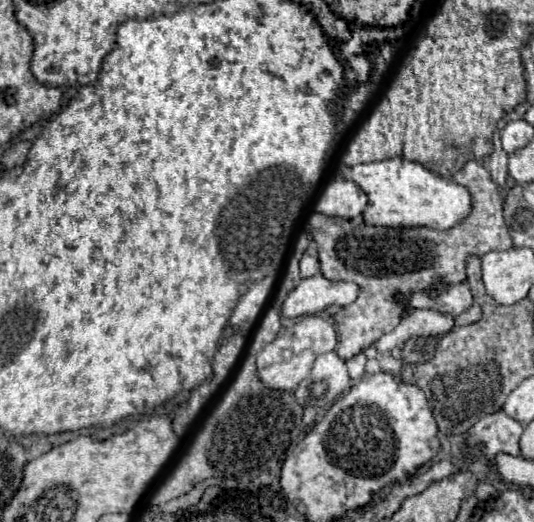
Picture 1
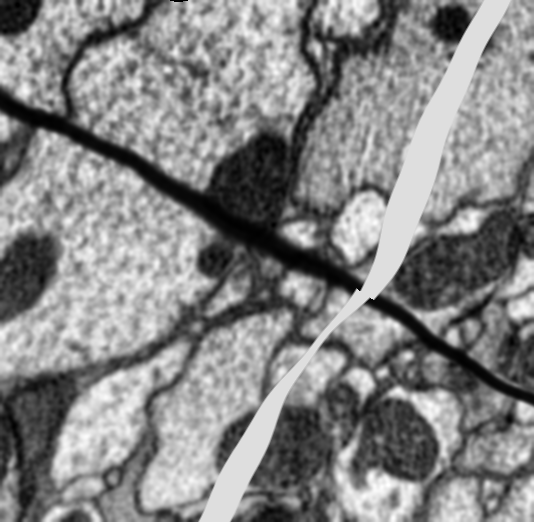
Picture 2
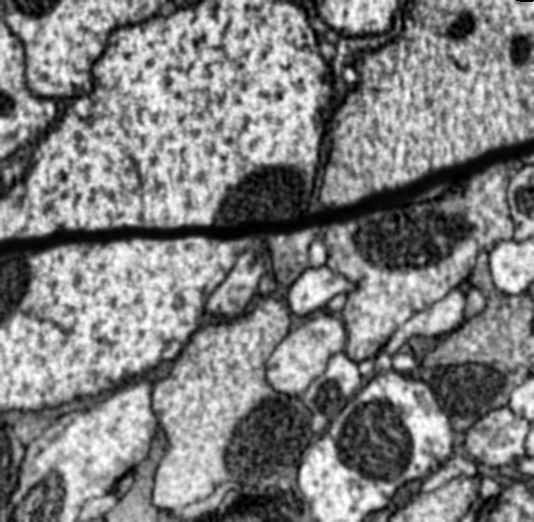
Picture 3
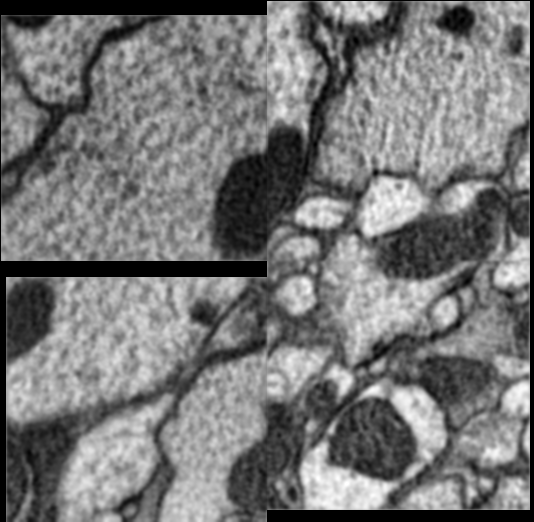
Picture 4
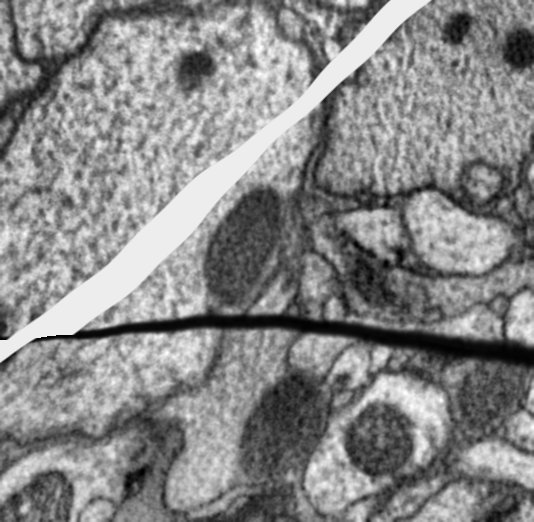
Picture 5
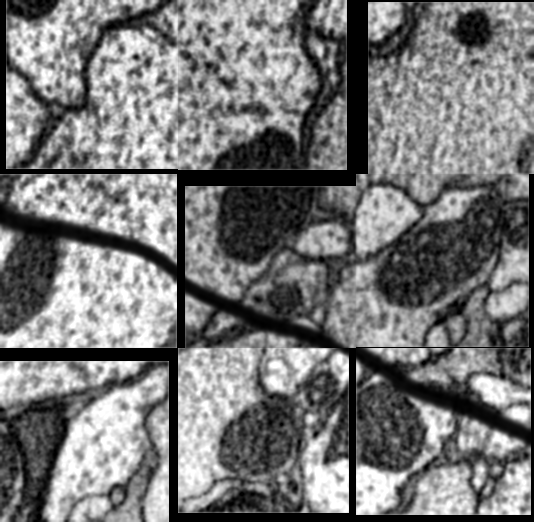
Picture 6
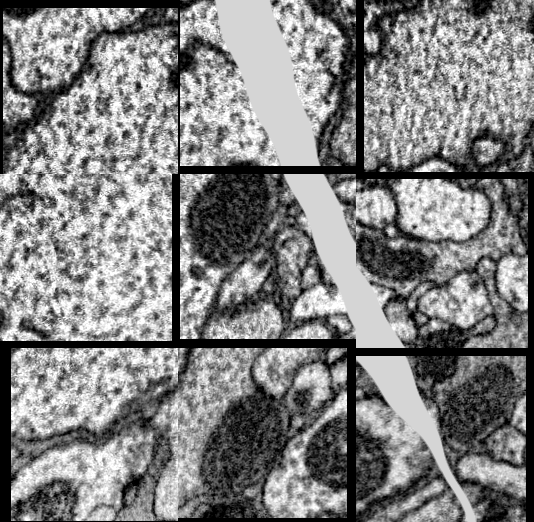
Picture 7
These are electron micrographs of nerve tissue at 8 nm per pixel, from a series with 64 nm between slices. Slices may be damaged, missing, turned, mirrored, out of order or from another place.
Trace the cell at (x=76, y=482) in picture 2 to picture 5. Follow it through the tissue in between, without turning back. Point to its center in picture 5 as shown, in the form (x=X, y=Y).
(x=99, y=514)

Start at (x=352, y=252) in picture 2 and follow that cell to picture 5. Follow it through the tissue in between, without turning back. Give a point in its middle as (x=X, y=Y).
(x=445, y=237)

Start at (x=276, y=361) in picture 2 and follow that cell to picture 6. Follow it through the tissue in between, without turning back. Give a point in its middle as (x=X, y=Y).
(x=289, y=360)

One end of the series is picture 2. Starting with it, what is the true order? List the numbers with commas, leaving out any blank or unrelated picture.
2, 6, 4, 3, 1, 7, 5

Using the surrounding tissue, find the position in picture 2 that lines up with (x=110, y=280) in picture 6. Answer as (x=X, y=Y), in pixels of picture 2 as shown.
(x=109, y=279)

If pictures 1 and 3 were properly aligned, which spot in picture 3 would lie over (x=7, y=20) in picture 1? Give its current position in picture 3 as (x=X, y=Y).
(x=2, y=26)

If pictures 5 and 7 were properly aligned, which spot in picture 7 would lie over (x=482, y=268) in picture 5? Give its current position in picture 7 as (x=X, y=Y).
(x=468, y=233)

